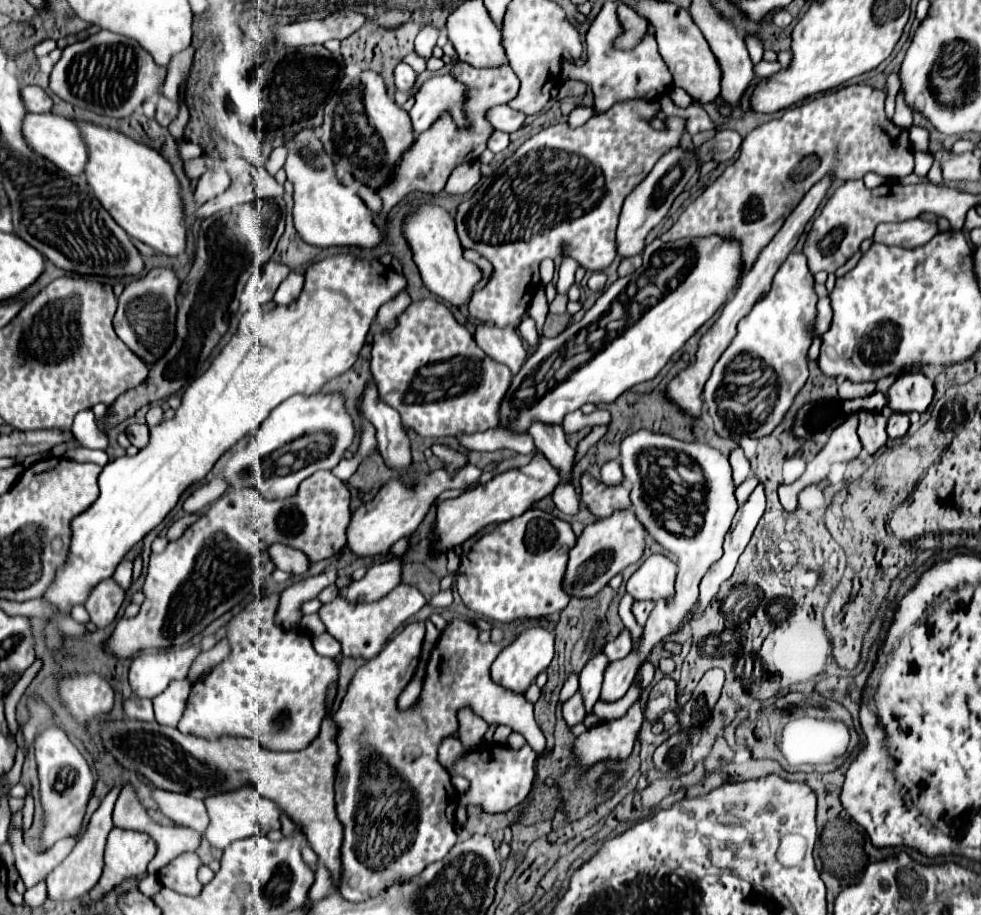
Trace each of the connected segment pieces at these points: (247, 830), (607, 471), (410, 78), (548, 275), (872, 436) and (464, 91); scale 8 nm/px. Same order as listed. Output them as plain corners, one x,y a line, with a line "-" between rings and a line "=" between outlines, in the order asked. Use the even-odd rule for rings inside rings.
246,787
240,791
234,791
230,795
214,795
206,799
208,815
210,815
210,827
206,831
206,839
212,847
218,851
224,851
232,841
254,837
254,835
268,835
270,831
280,831
280,809
274,801
264,799
254,791
254,787
=
610,461
602,467
602,481
606,485
614,485
614,483
618,485
618,483
622,483
622,479
624,479
624,475
622,475
622,469
620,469
618,461
=
398,63
398,67
394,69
394,83
398,91
408,91
416,81
416,73
412,67
408,67
406,63
=
545,259
540,264
540,277
541,285
546,286
549,282
552,281
555,273
555,265
553,260
=
862,411
858,413
858,419
860,419
858,435
860,435
862,447
868,455
874,455
888,441
886,415
880,411
=
452,75
430,77
420,85
416,93
416,103
410,113
414,133
420,135
422,131
430,129
446,113
460,129
470,127
466,113
468,101
468,87
456,81

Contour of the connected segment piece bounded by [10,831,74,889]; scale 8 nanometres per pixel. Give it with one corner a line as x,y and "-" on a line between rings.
12,831
10,843
14,847
14,855
16,855
16,869
24,881
26,889
32,889
34,885
38,885
40,881
44,881
50,871
72,851
74,847
74,839
64,839
62,843
54,845
54,851
50,851
50,855
38,855
36,851
30,851
24,843
22,843
22,831

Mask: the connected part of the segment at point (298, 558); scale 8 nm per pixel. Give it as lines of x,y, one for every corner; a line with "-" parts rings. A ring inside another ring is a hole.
276,545
270,549
270,555
272,555
276,567
286,573
306,575
310,571
310,559
306,555
302,555
302,551
298,551
298,549

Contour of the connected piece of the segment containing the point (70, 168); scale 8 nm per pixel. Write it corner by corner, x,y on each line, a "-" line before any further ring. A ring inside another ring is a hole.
30,113
26,117
26,129
22,129
22,133
26,135
26,141
30,141
30,145
34,145
34,151
38,151
46,159
50,159
62,171
66,171
70,175
84,173
86,163
88,163
88,145
82,137
80,127
74,121
54,115
54,113
42,113
42,115

